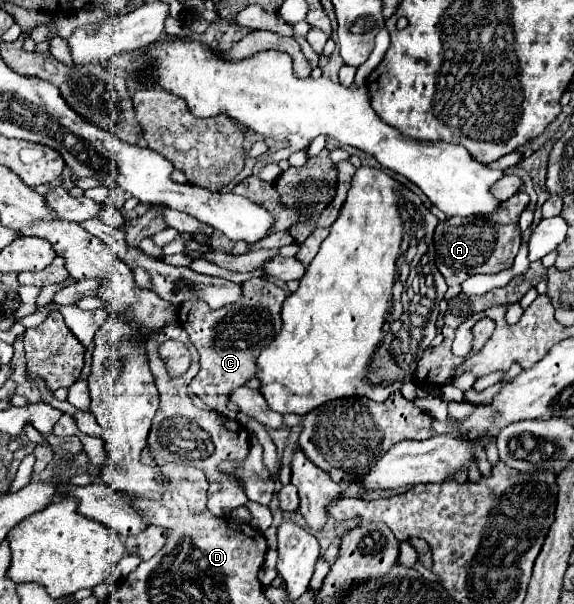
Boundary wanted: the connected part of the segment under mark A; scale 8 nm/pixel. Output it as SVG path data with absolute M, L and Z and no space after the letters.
M516 193L514 197L506 199L496 213L482 215L482 217L450 217L448 221L440 223L434 233L434 247L436 247L436 267L444 275L448 283L446 299L460 293L460 283L466 275L476 273L500 273L514 263L518 253L516 249L516 227L520 213L528 205L526 193Z

